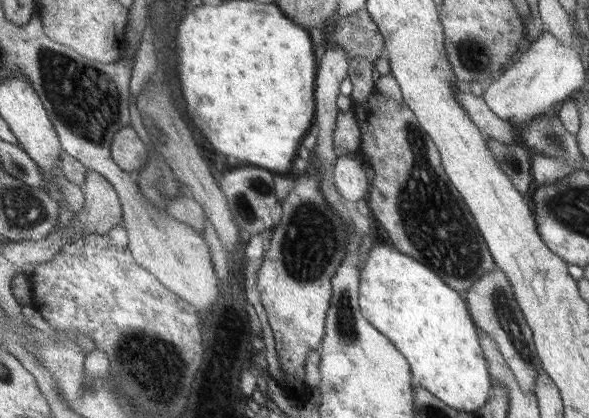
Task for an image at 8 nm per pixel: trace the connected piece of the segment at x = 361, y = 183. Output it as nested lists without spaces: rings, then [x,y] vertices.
[[[359,155],[338,157],[334,166],[334,181],[345,200],[357,202],[367,198],[370,184],[363,169],[364,163]]]

